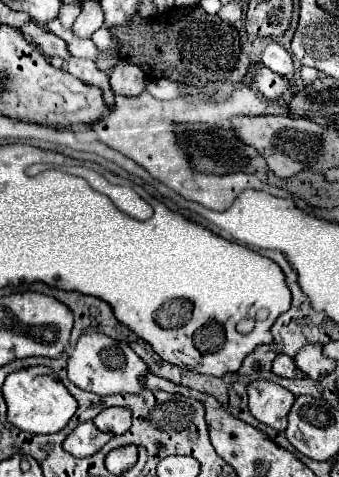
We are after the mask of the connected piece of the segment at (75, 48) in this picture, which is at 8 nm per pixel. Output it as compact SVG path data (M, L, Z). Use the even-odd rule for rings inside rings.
M53 20L53 22L49 22L49 26L47 26L53 34L57 34L57 36L61 36L67 44L69 44L69 52L75 56L75 58L89 58L89 60L99 60L99 58L105 58L107 54L105 52L101 52L91 40L81 40L81 38L75 38L73 36L73 32L71 30L67 30L67 28L63 28L61 26L61 22L59 20Z

